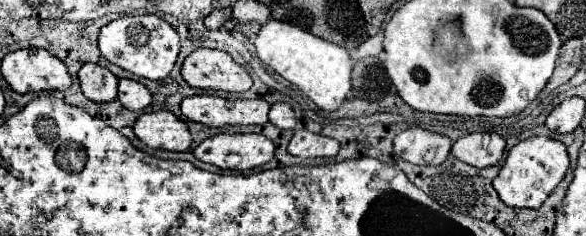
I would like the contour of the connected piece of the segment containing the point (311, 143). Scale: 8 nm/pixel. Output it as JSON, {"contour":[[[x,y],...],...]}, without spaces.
{"contour":[[[307,129],[295,131],[293,139],[289,141],[287,151],[291,155],[303,157],[303,159],[315,159],[315,157],[335,157],[339,153],[339,141],[325,137],[325,135],[317,135],[311,133]]]}

